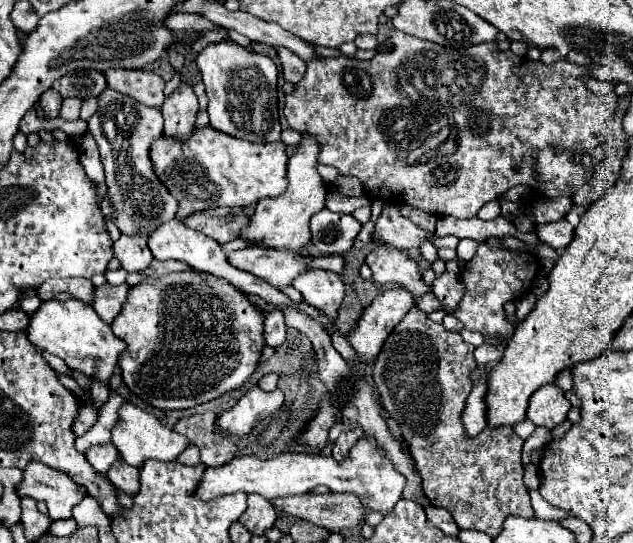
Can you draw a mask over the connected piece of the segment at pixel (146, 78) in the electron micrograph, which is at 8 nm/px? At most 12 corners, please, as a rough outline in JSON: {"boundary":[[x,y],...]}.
{"boundary":[[106,70],[114,88],[162,106],[164,80],[150,70]]}

